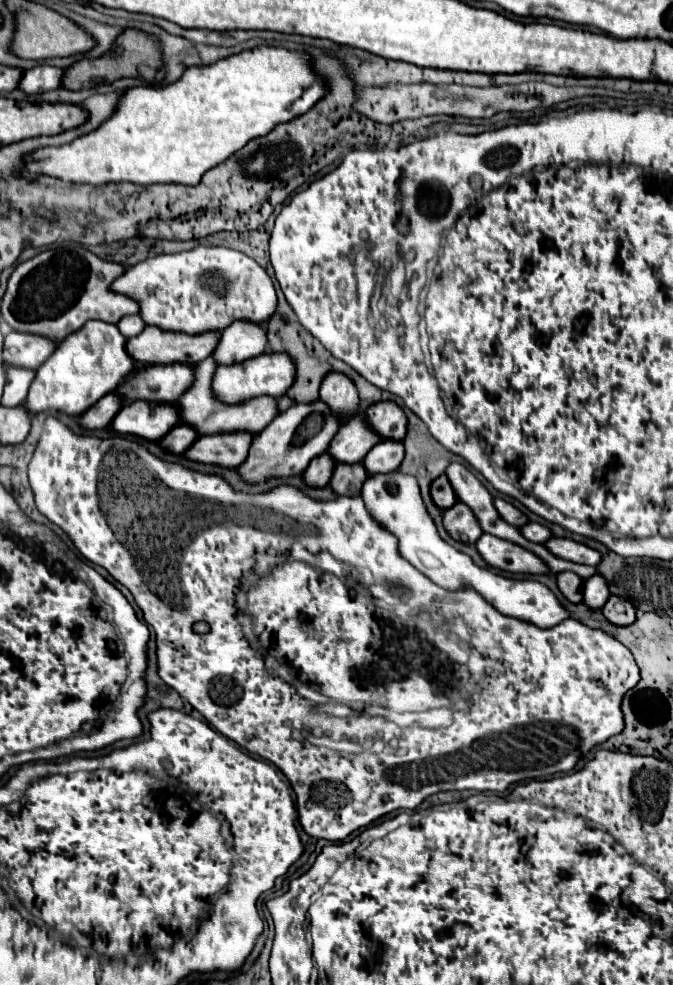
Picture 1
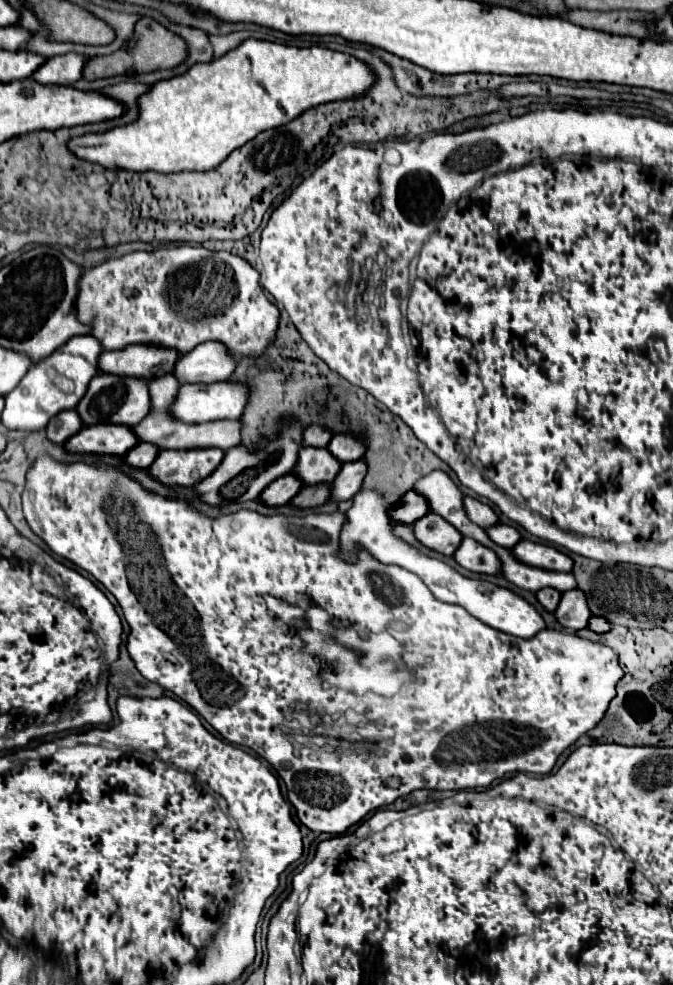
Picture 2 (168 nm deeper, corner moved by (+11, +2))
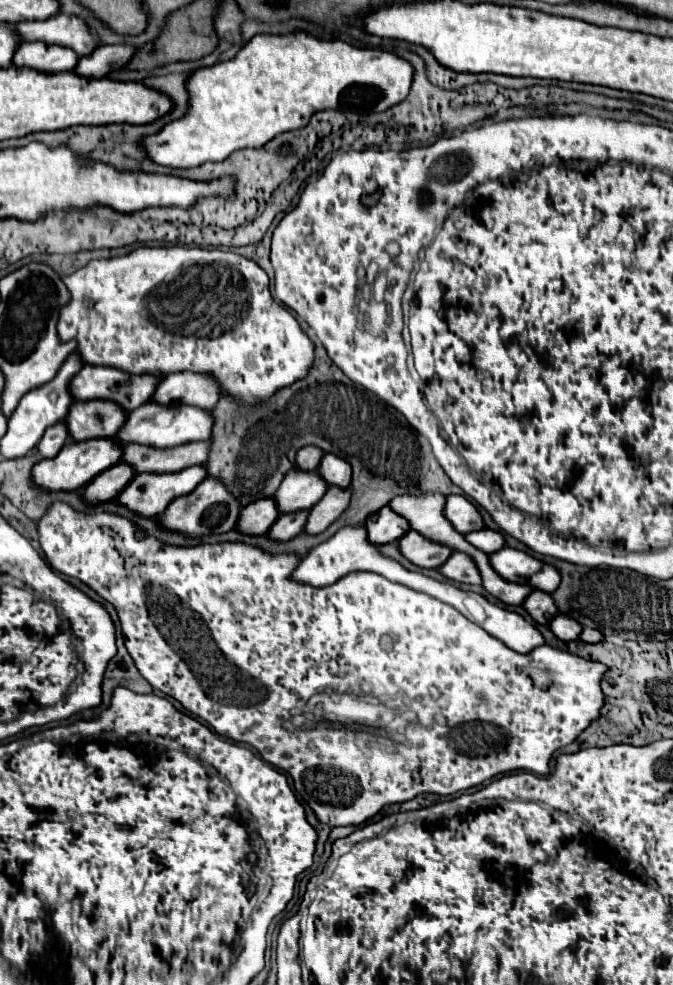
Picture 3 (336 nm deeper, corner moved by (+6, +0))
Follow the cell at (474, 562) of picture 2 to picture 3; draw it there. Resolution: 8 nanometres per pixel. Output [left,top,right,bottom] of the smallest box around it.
[440,552,482,584]

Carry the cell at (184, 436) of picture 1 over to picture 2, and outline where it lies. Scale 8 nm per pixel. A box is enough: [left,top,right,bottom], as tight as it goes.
[125,444,157,470]

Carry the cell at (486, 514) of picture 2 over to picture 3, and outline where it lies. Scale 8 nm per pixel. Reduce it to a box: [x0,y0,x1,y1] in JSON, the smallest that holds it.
[446,496,484,534]

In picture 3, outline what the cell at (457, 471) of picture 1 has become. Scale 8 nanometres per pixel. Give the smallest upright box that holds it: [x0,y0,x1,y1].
[390,492,480,558]

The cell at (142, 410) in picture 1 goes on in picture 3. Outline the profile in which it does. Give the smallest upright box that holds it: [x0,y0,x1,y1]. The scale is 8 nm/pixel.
[34,438,122,490]

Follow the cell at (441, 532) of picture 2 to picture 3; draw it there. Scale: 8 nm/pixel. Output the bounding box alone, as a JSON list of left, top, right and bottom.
[400,530,454,568]

